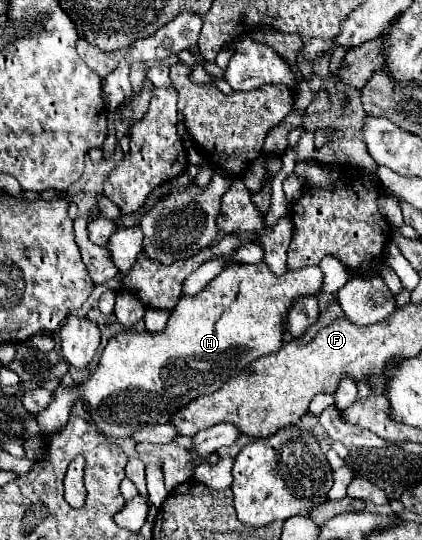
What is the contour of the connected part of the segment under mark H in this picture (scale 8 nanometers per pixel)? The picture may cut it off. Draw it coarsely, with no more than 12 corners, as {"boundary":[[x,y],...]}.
{"boundary":[[317,266],[225,268],[161,332],[119,332],[41,436],[125,438],[279,350]]}

